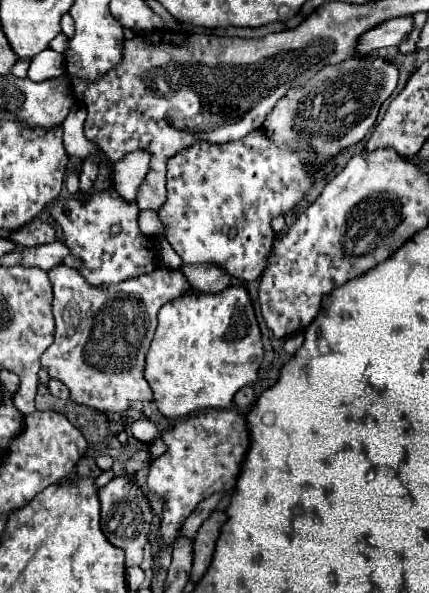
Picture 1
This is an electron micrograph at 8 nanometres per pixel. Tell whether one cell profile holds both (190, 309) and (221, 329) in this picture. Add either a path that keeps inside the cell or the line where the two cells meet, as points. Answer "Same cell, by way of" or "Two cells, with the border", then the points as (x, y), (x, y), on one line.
Same cell, by way of (194, 320), (206, 319)

